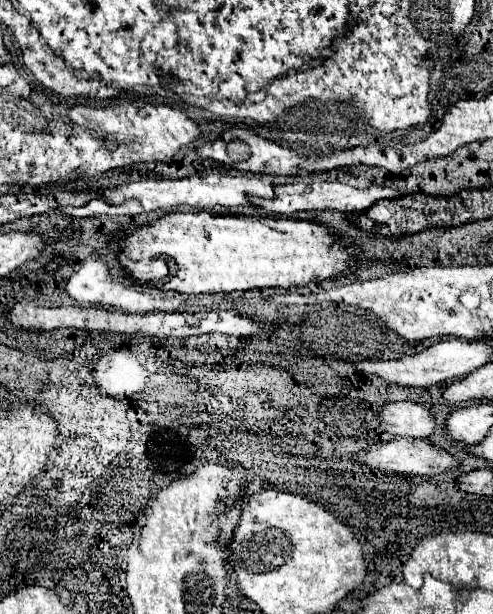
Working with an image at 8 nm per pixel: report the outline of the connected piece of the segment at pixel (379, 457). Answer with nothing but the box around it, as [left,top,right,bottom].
[352,438,460,476]

